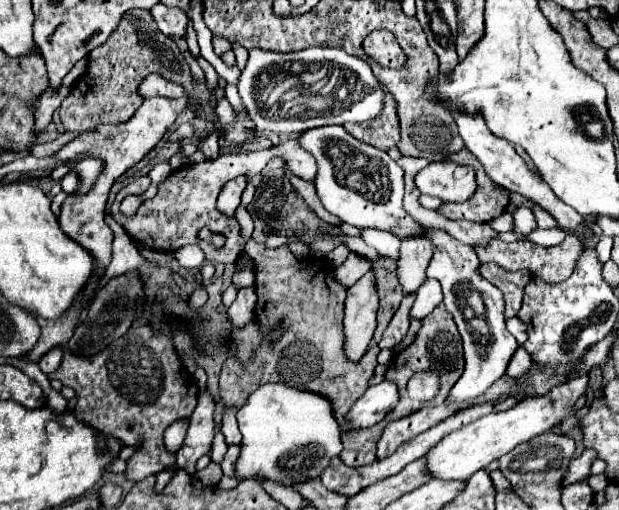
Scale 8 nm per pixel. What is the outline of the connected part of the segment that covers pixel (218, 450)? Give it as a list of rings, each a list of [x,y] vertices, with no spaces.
[[[216,433],[214,441],[212,441],[212,449],[210,449],[210,457],[212,457],[212,461],[220,463],[222,457],[224,457],[226,447],[228,447],[228,445],[226,445],[226,441],[224,441],[224,435],[222,435],[222,433]]]

